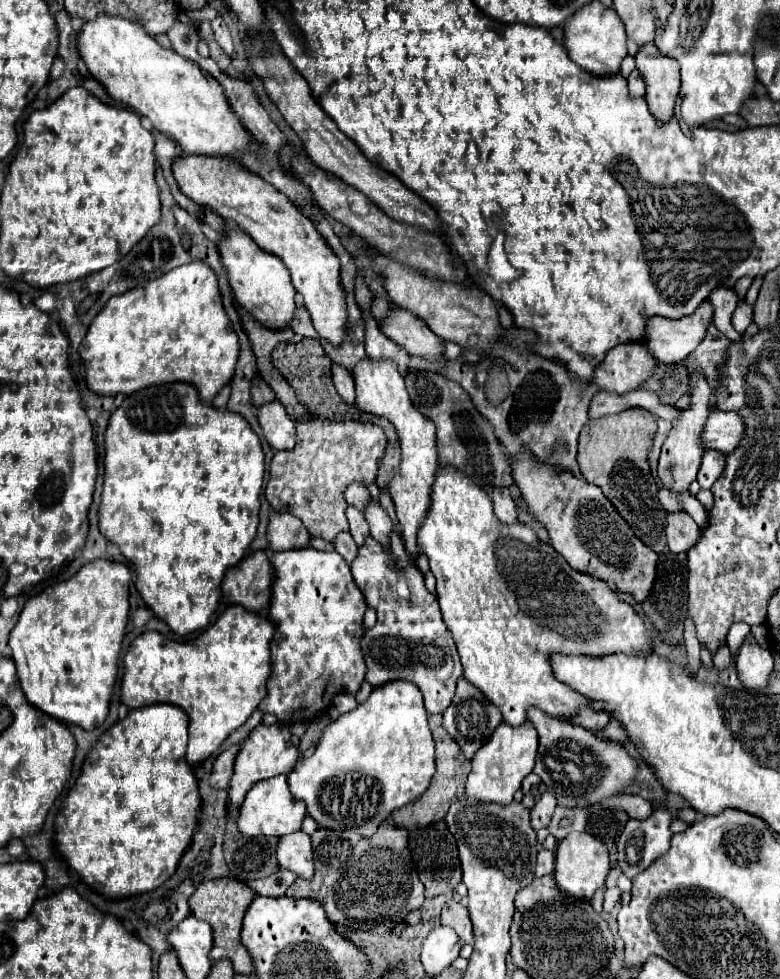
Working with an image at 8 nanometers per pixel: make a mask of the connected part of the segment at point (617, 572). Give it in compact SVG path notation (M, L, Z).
M522 448L512 462L514 482L528 504L528 512L548 530L550 544L560 552L566 562L580 572L610 582L620 592L632 594L642 602L656 578L656 552L644 546L618 514L612 502L594 484L574 474L556 474L550 466L536 462L532 452Z

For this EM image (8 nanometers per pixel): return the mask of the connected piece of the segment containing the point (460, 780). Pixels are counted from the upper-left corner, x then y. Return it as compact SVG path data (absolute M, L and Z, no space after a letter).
M434 714L428 718L430 722L430 730L436 738L436 774L428 786L428 790L412 804L400 808L400 810L394 810L392 812L392 820L398 828L404 828L404 830L414 830L414 828L424 828L432 822L440 822L446 818L448 814L448 808L452 802L464 798L464 782L466 782L466 776L470 772L470 760L462 754L460 746L454 742L454 738L442 728L442 714Z

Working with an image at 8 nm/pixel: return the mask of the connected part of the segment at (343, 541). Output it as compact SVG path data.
M350 532L338 534L336 540L334 540L334 548L336 548L336 552L338 552L348 564L350 564L350 562L356 558L356 554L358 554L358 546L356 546L356 542L354 542L354 538L352 538Z

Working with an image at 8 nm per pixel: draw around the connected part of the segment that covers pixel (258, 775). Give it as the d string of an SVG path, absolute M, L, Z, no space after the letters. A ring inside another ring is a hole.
M260 724L258 728L254 728L250 732L248 740L244 740L240 744L240 752L238 752L238 758L236 758L236 764L234 764L234 776L232 776L230 788L228 788L230 806L240 808L248 790L256 782L266 780L266 778L274 778L278 774L290 774L292 766L296 766L298 756L300 756L300 752L292 744L292 734L290 734L286 724L272 724L272 726Z

